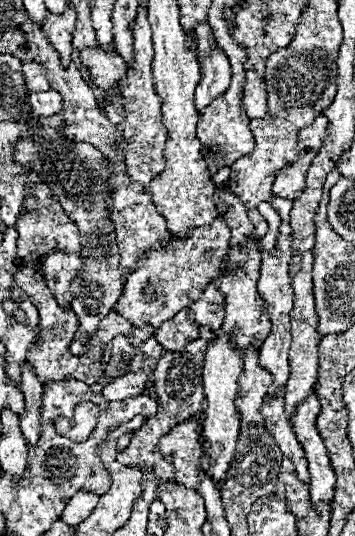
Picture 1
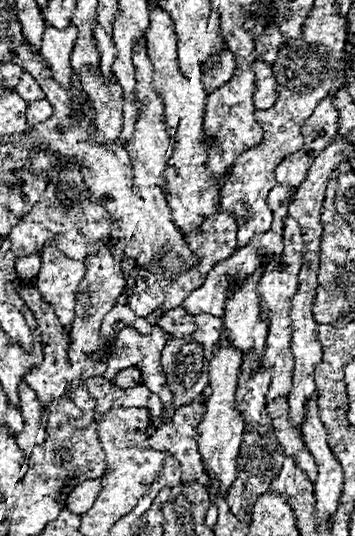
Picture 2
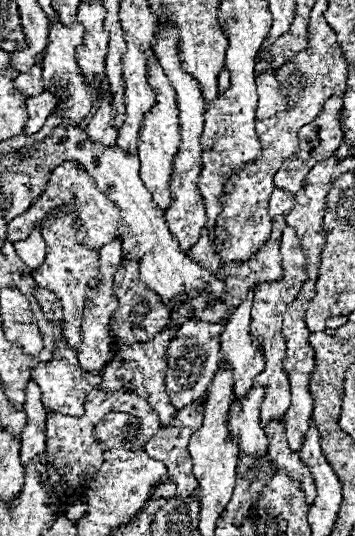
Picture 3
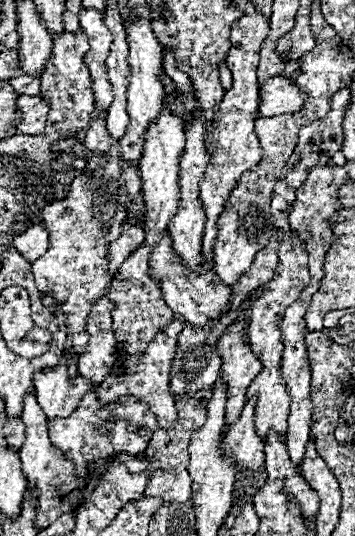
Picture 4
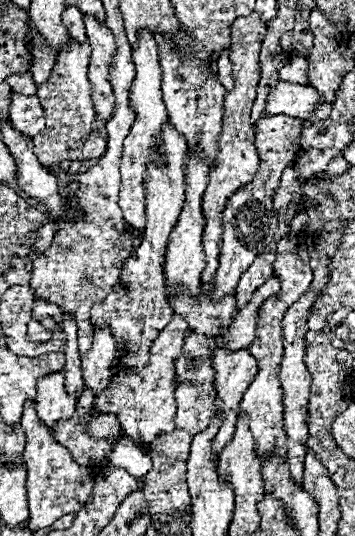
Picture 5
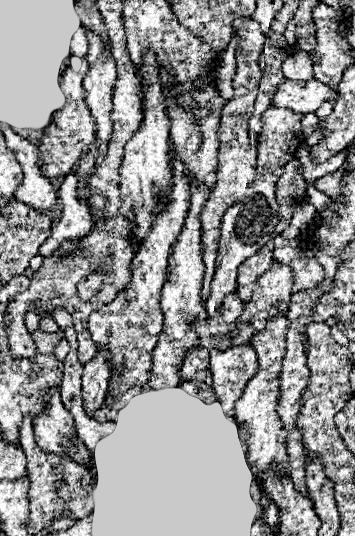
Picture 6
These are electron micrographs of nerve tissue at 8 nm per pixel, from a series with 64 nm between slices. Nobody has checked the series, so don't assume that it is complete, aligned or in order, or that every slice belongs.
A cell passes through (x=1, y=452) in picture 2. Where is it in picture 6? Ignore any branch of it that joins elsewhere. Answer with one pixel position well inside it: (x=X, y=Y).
(x=9, y=499)

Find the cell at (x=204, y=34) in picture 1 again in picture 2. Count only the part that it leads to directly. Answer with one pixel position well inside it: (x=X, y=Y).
(x=224, y=67)

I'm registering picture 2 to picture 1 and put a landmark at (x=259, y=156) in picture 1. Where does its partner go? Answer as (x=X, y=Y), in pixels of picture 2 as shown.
(x=263, y=147)

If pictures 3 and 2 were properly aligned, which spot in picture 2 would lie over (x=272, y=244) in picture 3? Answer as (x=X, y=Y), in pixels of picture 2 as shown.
(x=276, y=235)

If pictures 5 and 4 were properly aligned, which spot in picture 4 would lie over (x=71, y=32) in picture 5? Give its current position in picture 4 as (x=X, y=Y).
(x=71, y=32)

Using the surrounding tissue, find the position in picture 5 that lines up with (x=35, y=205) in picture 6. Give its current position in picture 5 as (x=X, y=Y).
(x=36, y=198)

